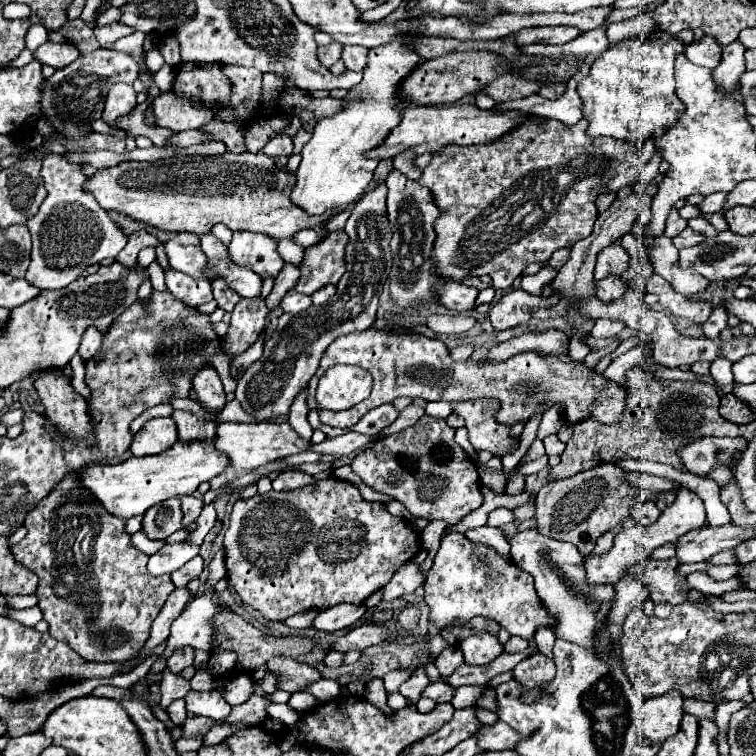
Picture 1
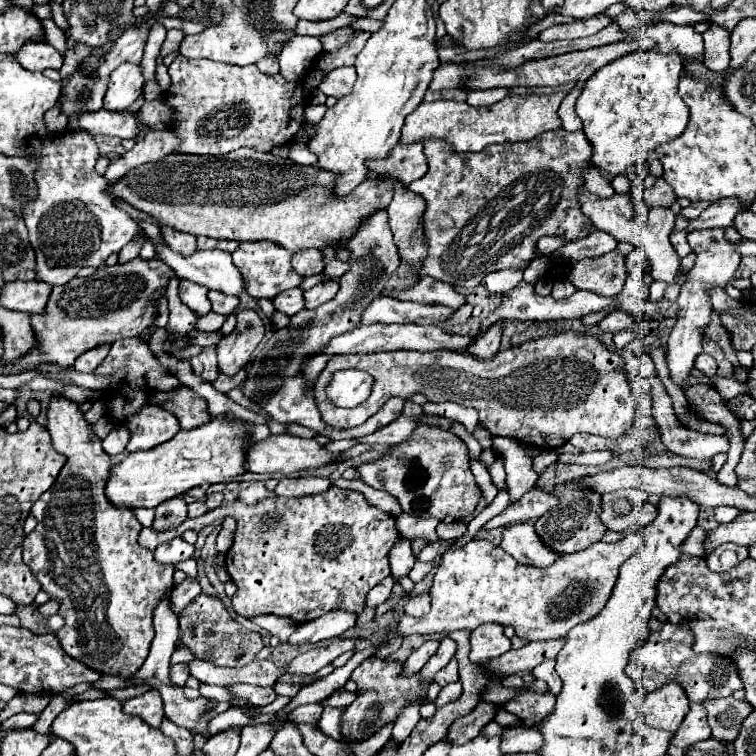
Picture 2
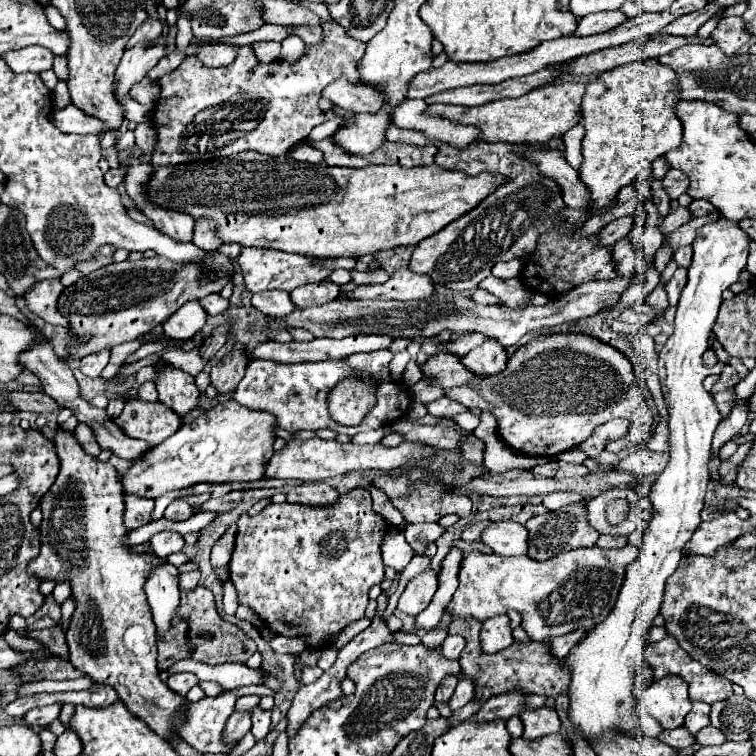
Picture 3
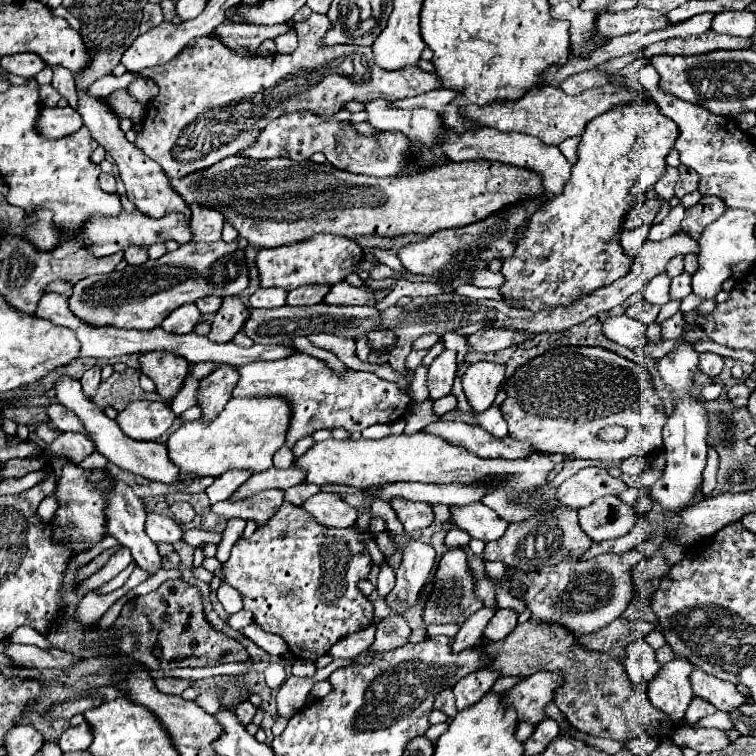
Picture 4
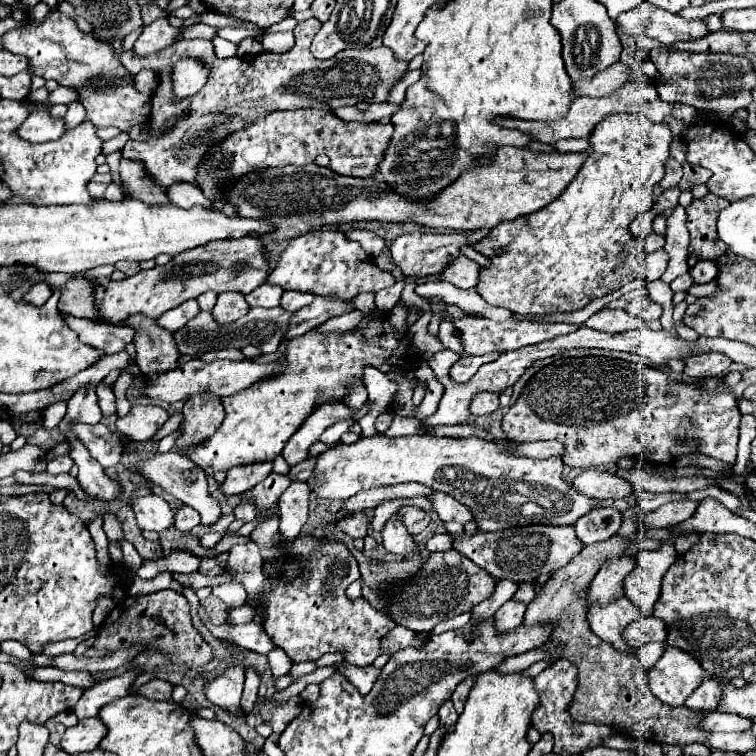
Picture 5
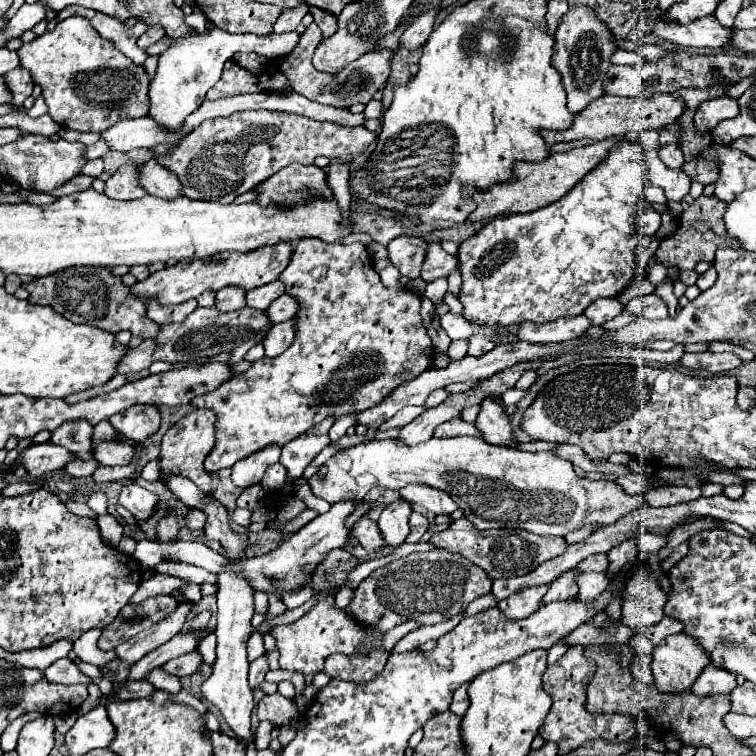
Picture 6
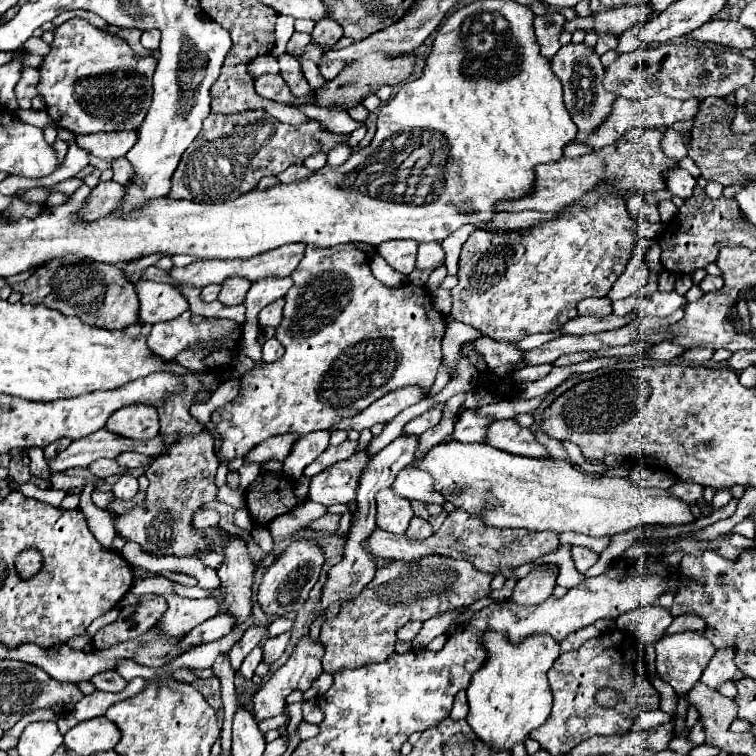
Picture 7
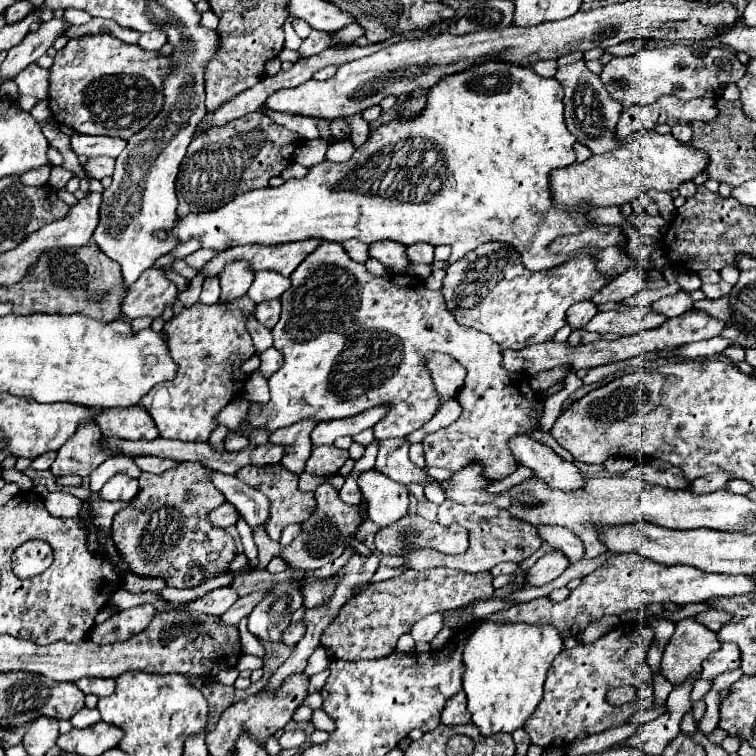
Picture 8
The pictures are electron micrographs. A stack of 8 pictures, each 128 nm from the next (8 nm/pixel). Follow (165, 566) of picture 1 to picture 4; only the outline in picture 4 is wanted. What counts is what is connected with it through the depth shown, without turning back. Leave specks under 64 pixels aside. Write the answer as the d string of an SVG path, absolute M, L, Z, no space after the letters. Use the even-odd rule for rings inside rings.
M148 512L148 516L146 516L146 534L154 542L174 544L174 542L182 540L184 530L172 518L168 518L164 514L158 514L158 512Z

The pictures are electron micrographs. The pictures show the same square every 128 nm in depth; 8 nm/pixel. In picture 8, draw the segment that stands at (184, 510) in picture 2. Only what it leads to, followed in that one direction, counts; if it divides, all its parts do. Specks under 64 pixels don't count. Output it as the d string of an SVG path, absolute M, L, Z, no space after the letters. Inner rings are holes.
M224 502L220 508L212 510L210 520L212 520L212 524L216 524L220 528L228 528L228 526L234 526L240 520L240 514L236 512L236 508L232 504Z

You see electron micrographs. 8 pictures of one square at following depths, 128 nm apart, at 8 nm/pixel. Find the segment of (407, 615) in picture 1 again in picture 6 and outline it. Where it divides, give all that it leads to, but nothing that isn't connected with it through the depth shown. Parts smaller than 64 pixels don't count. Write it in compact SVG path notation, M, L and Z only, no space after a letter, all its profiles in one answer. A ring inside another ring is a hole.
M394 500L384 508L384 512L378 518L378 526L384 540L388 540L388 546L400 546L406 540L410 532L408 526L410 514L412 506L406 500Z

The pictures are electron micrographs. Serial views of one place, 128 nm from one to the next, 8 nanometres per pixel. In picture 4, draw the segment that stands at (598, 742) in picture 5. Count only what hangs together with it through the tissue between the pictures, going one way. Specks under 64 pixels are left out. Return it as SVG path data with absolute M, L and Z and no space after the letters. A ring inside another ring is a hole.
M536 672L528 678L524 678L520 684L516 684L512 690L506 690L506 704L514 706L520 720L530 722L530 724L540 724L542 720L546 720L546 704L550 704L554 700L556 690L564 684L564 676L560 672Z

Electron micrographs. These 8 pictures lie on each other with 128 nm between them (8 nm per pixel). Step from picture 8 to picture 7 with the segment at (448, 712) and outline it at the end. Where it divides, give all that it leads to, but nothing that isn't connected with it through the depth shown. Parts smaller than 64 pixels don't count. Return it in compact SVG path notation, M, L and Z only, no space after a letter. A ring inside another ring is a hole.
M458 692L456 694L456 700L454 700L454 708L452 708L452 714L450 718L452 720L462 720L468 716L468 702L466 702L466 692Z

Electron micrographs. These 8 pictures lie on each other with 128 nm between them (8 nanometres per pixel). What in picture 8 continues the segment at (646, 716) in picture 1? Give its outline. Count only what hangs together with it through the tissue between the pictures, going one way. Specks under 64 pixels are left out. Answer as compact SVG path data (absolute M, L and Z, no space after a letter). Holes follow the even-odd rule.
M694 616L676 624L672 640L664 648L662 676L672 684L682 684L686 678L700 672L704 656L720 650L716 632L696 622Z

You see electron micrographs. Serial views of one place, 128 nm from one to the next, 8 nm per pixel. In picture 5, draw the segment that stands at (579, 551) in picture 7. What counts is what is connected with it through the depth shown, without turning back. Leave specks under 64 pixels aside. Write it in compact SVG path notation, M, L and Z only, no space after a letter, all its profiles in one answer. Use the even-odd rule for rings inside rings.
M612 558L604 562L588 588L588 604L600 602L602 606L606 606L624 596L622 582L624 576L628 576L628 570L634 568L634 564L636 558Z

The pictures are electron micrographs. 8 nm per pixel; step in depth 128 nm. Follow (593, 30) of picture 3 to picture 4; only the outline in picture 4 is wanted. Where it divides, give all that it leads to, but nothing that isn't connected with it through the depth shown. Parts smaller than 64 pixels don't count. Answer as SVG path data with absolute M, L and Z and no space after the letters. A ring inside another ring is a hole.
M638 4L636 8L624 10L624 12L602 12L596 20L596 28L600 36L604 38L614 38L614 36L624 36L630 32L654 32L660 28L668 28L670 22L666 14L644 8Z

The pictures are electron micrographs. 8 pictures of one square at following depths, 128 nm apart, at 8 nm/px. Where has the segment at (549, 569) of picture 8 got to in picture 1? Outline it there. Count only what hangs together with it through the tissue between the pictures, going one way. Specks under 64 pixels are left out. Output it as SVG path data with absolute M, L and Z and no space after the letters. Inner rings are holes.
M478 632L474 636L468 636L466 640L462 640L460 648L468 664L488 664L504 652L504 646L498 642L498 636L490 632Z

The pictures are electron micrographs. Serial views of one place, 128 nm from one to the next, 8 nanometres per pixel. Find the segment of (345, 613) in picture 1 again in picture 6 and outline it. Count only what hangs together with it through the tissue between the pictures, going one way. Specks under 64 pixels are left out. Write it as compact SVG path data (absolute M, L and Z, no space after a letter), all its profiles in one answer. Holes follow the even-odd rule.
M192 582L187 583L181 589L178 589L178 591L193 602L198 602L202 598L200 586ZM252 632L250 640L248 640L248 660L254 662L256 658L260 658L264 654L264 640L262 640L262 634L260 632Z

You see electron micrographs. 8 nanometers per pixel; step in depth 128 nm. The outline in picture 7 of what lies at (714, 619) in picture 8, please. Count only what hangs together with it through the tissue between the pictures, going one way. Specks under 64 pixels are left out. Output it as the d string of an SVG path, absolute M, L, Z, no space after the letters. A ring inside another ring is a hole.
M682 614L682 616L678 616L678 618L674 618L674 622L670 624L670 628L668 628L668 634L676 634L676 632L684 632L684 630L704 630L704 620L700 618L700 616L696 616L696 614Z

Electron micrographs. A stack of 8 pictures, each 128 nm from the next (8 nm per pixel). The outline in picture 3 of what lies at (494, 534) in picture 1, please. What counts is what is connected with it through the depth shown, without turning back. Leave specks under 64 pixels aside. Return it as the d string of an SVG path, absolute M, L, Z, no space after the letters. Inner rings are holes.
M414 524L406 526L406 540L414 548L414 552L422 552L430 542L436 542L446 530L440 524Z

